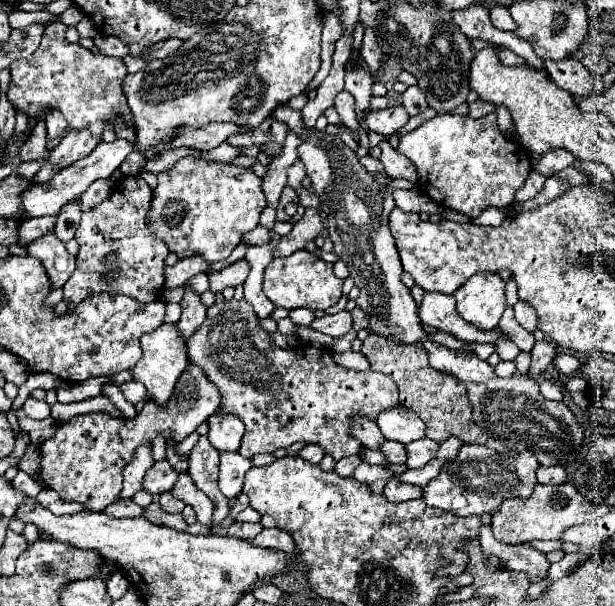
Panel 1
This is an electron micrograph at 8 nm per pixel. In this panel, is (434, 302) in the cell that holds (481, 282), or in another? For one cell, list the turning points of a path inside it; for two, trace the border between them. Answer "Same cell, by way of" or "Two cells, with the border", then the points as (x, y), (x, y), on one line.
Two cells, with the border (453, 295), (456, 302), (456, 313), (464, 321), (471, 323), (480, 331), (491, 331), (498, 326)

